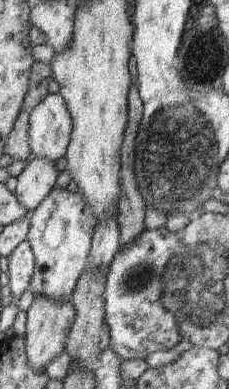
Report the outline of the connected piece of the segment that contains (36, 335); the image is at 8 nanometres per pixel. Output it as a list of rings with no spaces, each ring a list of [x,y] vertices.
[[[34,294],[34,300],[27,311],[26,356],[30,366],[44,368],[54,357],[64,351],[63,343],[68,339],[68,333],[75,319],[73,304],[69,301],[58,302],[53,298]]]

